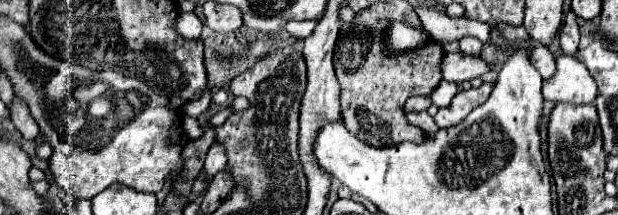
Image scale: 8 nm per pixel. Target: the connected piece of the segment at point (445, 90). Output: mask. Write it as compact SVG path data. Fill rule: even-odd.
M443 81L443 83L439 83L439 87L433 91L431 101L433 101L433 105L444 106L445 102L453 99L453 95L455 95L455 93L457 93L457 83Z

